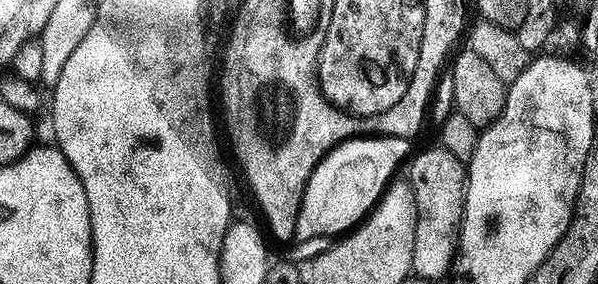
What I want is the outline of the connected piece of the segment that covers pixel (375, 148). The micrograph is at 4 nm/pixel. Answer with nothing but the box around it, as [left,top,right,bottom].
[295,136,411,241]

